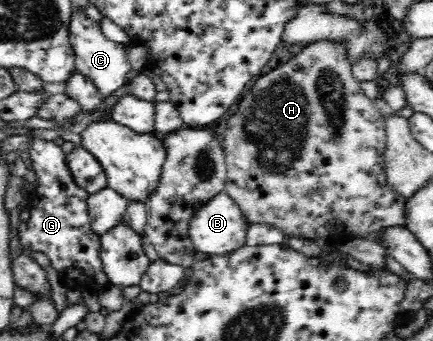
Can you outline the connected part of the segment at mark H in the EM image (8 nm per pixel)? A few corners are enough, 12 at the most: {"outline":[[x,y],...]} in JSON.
{"outline":[[343,47],[268,67],[224,192],[286,238],[384,241],[385,117]]}

